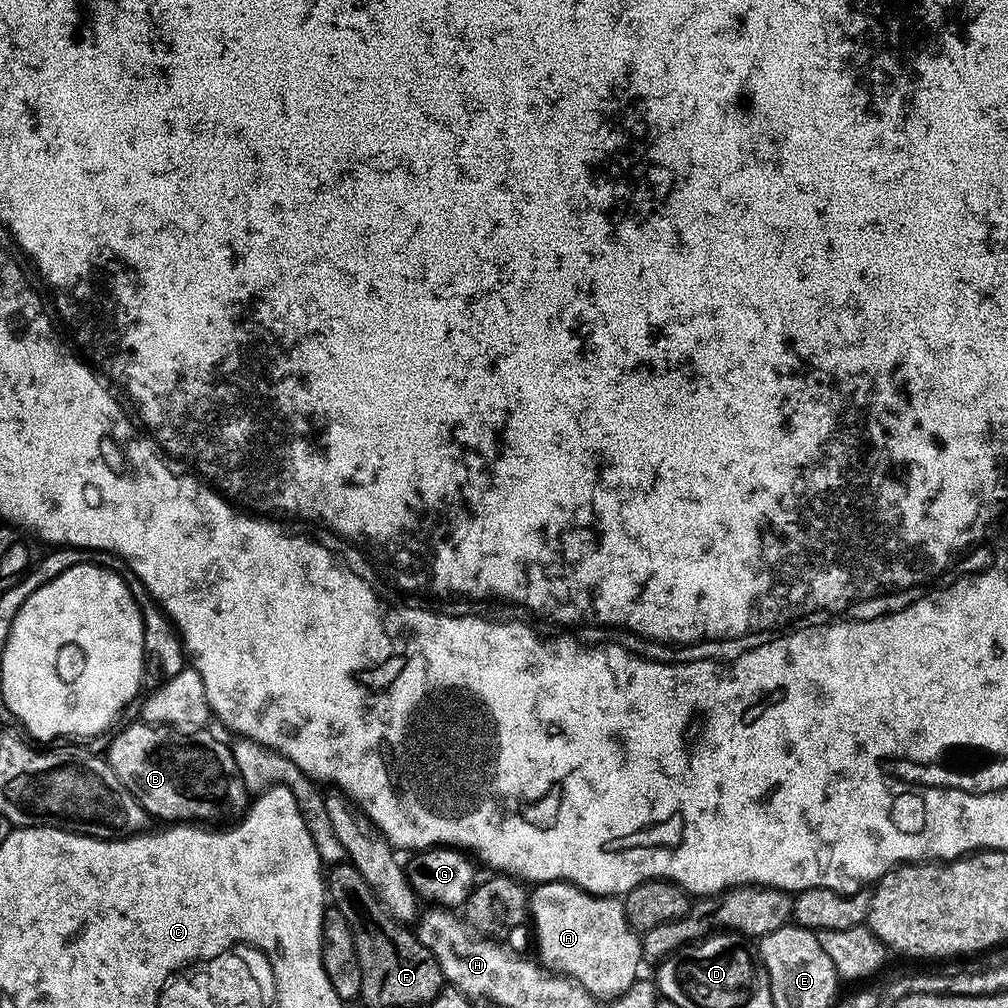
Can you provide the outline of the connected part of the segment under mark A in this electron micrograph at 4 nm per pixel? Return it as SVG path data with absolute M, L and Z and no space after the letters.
M549 880L540 882L535 885L534 891L530 896L530 924L536 927L536 948L540 951L538 955L539 963L545 968L559 972L561 976L571 976L577 980L583 988L585 988L593 998L600 996L608 996L607 998L615 998L621 996L626 990L630 990L630 986L636 983L640 964L642 965L642 940L636 929L630 926L630 922L626 918L626 910L623 903L615 896L594 896L590 892L583 892L577 884L569 884L567 880Z

